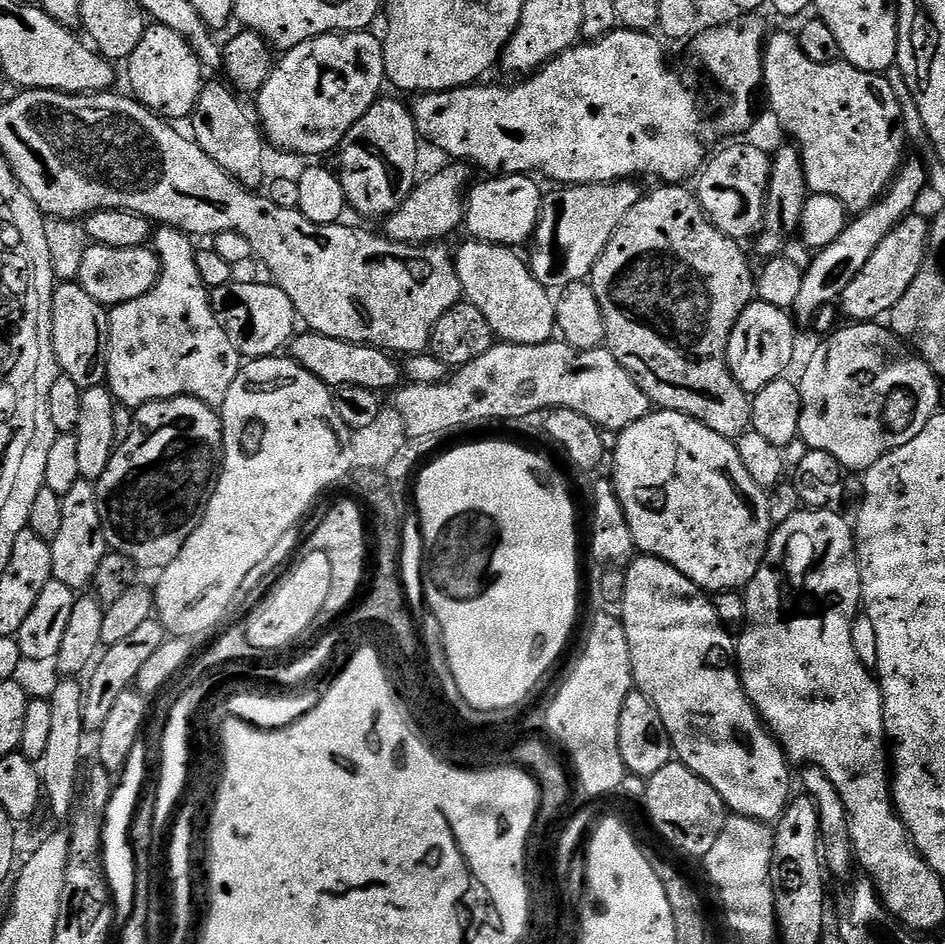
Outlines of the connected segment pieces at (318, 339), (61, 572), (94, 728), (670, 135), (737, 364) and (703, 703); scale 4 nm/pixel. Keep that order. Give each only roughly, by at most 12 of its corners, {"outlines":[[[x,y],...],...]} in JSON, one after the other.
{"outlines":[[[309,330],[286,352],[333,390],[399,389],[385,349]],[[95,483],[62,497],[52,579],[91,585],[110,551]],[[159,619],[103,649],[86,680],[85,733],[99,734],[119,696],[162,646]],[[617,30],[509,88],[411,101],[484,174],[560,186],[706,163],[696,92]],[[757,299],[738,318],[728,368],[749,394],[783,377],[793,317]],[[627,565],[635,691],[729,813],[779,821],[794,772],[704,589]]]}

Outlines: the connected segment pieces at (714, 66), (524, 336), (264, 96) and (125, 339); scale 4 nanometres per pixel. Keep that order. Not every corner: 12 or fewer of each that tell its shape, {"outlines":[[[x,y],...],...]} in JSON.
{"outlines":[[[748,14],[705,27],[696,56],[728,95],[716,128],[740,138],[756,120],[766,31]],[[475,238],[454,252],[460,290],[493,337],[556,332],[553,293],[525,257]],[[368,30],[302,42],[255,97],[271,147],[339,149],[386,84]],[[193,237],[108,314],[106,387],[133,410],[224,403],[242,367]]]}

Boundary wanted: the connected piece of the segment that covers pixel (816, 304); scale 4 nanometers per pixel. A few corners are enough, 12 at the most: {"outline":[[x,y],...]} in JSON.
{"outline":[[907,161],[887,192],[804,269],[794,309],[835,305],[927,184]]}

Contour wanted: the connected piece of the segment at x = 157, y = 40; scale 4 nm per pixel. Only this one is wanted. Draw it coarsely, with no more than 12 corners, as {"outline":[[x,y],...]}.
{"outline":[[145,27],[126,61],[131,95],[187,121],[206,83],[191,46]]}

